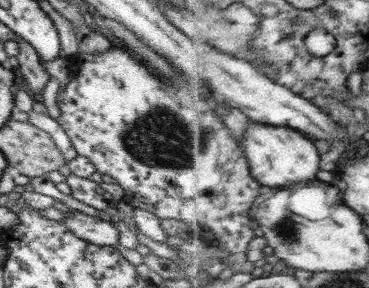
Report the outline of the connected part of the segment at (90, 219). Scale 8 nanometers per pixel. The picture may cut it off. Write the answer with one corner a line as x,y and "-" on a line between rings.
77,211
64,214
64,220
60,220
60,223
74,235
88,242
113,247
119,244
120,230
116,228
116,223
113,221
106,221

